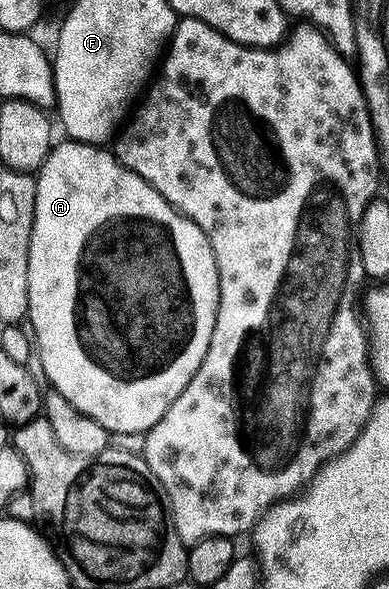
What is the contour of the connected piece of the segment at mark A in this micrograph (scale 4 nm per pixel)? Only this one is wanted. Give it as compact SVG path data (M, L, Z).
M70 140L64 143L64 146L56 145L52 149L47 163L37 174L37 212L29 252L29 326L37 343L37 362L43 365L43 374L51 381L50 389L54 393L65 396L73 408L97 420L97 424L104 426L112 436L146 435L163 419L165 412L169 412L181 392L189 388L209 352L219 315L217 260L205 232L201 232L191 218L173 209L149 183L141 180L141 176L126 170L110 149L84 146L81 142Z

